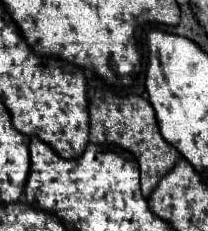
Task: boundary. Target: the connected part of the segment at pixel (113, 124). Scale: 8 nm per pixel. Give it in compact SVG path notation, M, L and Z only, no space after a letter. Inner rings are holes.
M97 89L89 103L89 115L91 115L89 141L119 145L129 153L133 153L141 169L141 191L145 197L149 197L155 185L159 183L159 177L163 177L163 173L167 173L167 169L175 165L175 159L179 159L179 151L161 137L151 103L139 95L121 97L107 89Z

